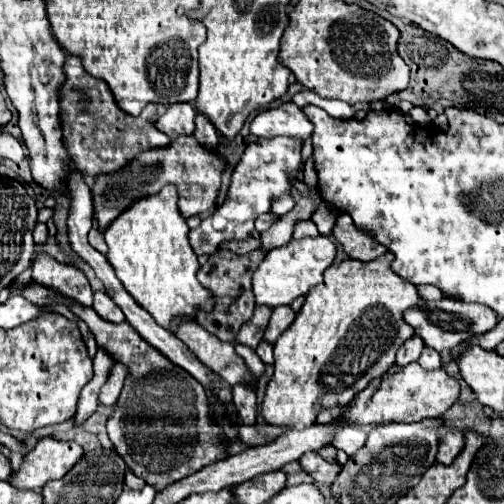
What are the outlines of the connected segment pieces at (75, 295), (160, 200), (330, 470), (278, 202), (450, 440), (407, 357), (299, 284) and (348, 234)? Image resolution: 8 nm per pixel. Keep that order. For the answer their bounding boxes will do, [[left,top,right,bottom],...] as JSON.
[[32,254,94,306],[104,184,214,334],[298,452,340,484],[270,194,294,216],[436,428,464,464],[396,336,424,366],[252,236,336,308],[332,214,386,262]]

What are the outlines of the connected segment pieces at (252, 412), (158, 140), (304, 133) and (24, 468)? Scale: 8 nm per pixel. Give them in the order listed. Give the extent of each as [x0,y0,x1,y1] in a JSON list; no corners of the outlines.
[[232,384,258,426],[60,56,170,176],[250,102,314,142],[10,436,84,492]]

